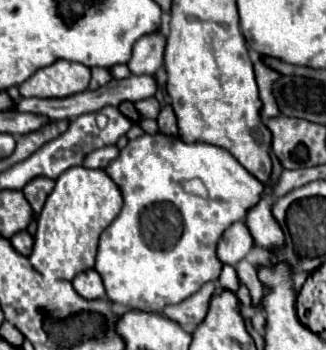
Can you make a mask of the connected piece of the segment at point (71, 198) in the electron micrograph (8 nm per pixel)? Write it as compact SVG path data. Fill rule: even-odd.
M70 167L58 179L38 215L38 229L30 253L32 267L46 279L72 281L78 273L94 267L100 233L118 217L124 199L118 185L104 169Z

